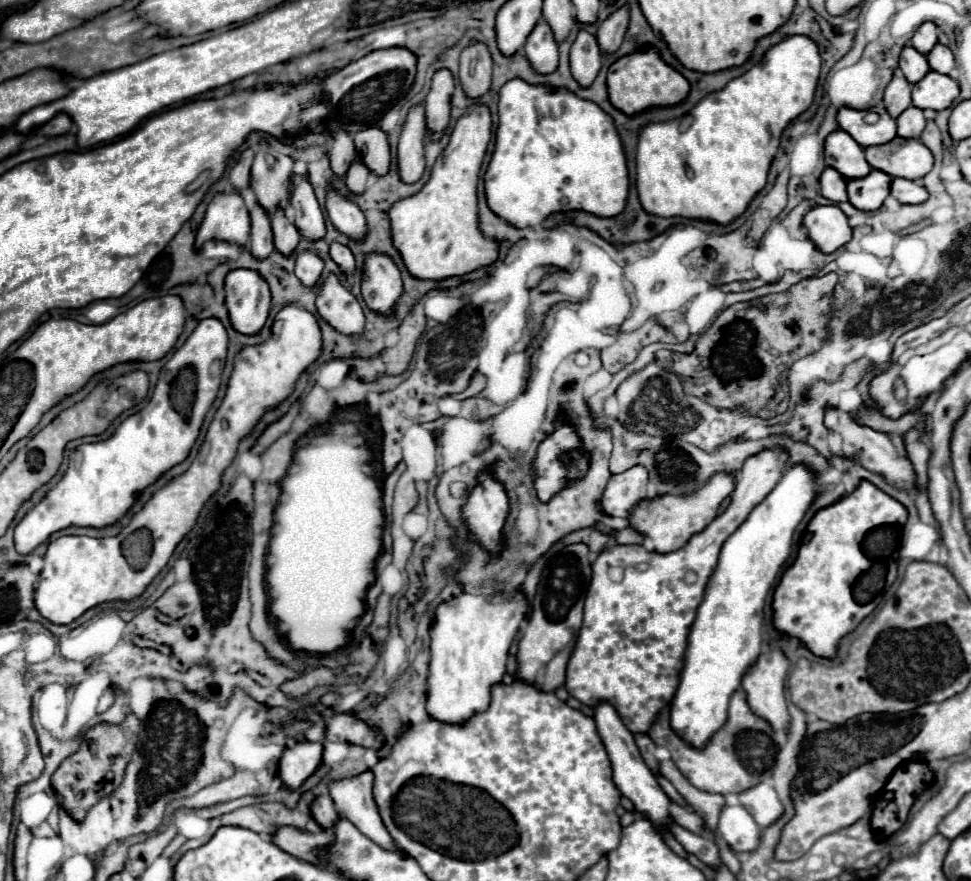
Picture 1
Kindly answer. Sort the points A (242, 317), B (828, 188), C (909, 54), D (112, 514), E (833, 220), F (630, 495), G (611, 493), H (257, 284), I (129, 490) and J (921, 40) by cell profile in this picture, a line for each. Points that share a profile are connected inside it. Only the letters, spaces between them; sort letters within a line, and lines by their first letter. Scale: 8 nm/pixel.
A H
B
C
D I
E
F G
J

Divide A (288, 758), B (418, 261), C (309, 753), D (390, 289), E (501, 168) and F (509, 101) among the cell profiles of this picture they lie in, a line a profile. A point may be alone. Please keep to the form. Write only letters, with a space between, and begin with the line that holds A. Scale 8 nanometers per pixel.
A C
B
D
E F

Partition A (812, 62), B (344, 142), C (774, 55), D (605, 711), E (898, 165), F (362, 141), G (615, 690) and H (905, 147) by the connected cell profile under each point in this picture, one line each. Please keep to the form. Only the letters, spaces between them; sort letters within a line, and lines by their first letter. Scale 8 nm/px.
A C
B
D
E H
F
G

